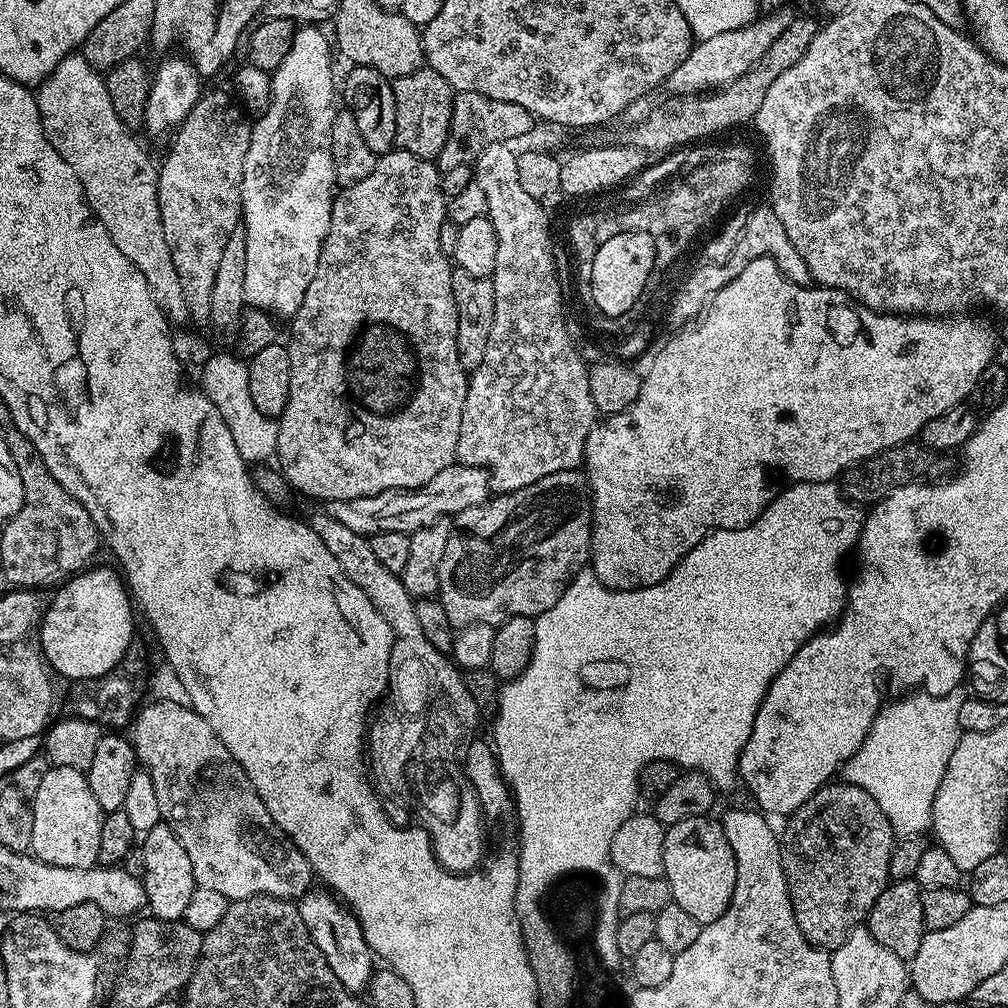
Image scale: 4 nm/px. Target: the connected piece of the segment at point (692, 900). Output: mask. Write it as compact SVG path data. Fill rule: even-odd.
M708 816L686 818L686 822L671 825L664 833L664 870L663 879L667 880L672 891L671 903L682 906L690 918L694 918L701 926L714 922L728 908L730 898L734 894L736 881L736 863L730 850L730 842L726 842L723 823L719 819L712 820Z

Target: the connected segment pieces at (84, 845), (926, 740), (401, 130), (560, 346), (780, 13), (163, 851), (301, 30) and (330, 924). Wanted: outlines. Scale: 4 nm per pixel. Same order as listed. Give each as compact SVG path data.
M70 766L49 767L30 803L34 814L30 849L33 856L56 867L92 868L98 864L99 839L106 813L95 801L85 773Z
M957 690L945 696L928 696L917 691L903 698L893 699L881 708L875 722L862 742L859 750L848 759L842 769L842 776L847 783L858 786L882 806L882 814L890 818L892 829L900 838L916 838L920 832L928 832L932 826L932 807L938 794L938 786L946 774L946 766L954 748L958 746L961 730L958 726L958 709L966 698L963 691Z
M427 66L392 80L394 90L394 118L396 119L396 143L403 151L423 160L435 161L450 130L452 117L452 88L432 68Z
M511 143L491 144L482 150L482 154L474 162L474 183L482 186L482 194L488 199L489 222L494 226L498 234L498 258L491 274L491 282L494 286L494 322L490 326L490 338L486 342L486 354L477 368L471 369L468 382L468 393L466 394L466 406L462 410L462 430L458 434L458 450L456 451L457 461L466 466L485 468L490 477L490 483L497 493L513 492L522 490L550 474L558 474L562 470L571 468L579 469L584 459L584 447L590 430L598 423L596 403L590 394L590 382L588 381L589 365L584 364L580 352L575 348L574 336L566 336L565 325L561 324L560 309L565 306L566 297L562 288L557 283L557 277L553 276L554 269L551 264L551 256L548 255L548 232L545 229L545 215L542 214L542 206L522 190L518 182L518 166L516 165L517 149Z
M772 10L738 30L718 34L718 38L706 38L693 43L682 66L678 66L678 70L670 74L670 78L666 81L666 88L676 92L672 94L677 97L683 98L728 87L738 78L742 78L742 74L751 72L758 58L762 58L762 54L770 50L774 38L778 38L778 34L782 34L782 30L790 26L793 18L793 13L788 13L788 10Z
M167 822L155 824L143 833L142 840L144 845L138 848L138 855L144 863L142 879L148 898L147 911L159 920L183 921L186 906L190 906L190 898L196 889L194 866L190 866L190 854L186 854L186 846L182 846L178 834L174 834Z
M300 26L297 27L294 38L290 42L290 54L286 54L286 58L282 58L282 66L278 66L275 72L271 73L272 81L272 96L268 99L268 106L263 112L259 113L258 119L252 124L252 137L250 138L250 150L246 150L246 166L242 170L242 186L240 187L240 210L242 213L242 227L244 229L244 237L246 238L246 301L251 307L261 308L264 312L271 312L277 318L291 318L296 315L298 306L302 306L302 298L306 298L306 290L310 290L310 282L314 282L314 274L318 270L318 258L322 254L322 246L326 234L330 230L330 218L332 217L332 201L334 193L337 191L338 185L336 182L336 171L334 170L334 154L332 153L332 123L338 111L338 80L332 77L332 52L334 56L334 48L330 43L330 36L323 32L323 27L320 26Z
M309 891L298 901L302 922L318 950L322 950L322 954L328 959L330 970L334 970L334 978L338 978L338 982L342 982L348 992L363 993L371 982L374 971L372 947L366 942L360 923L349 909L331 891L316 891Z

